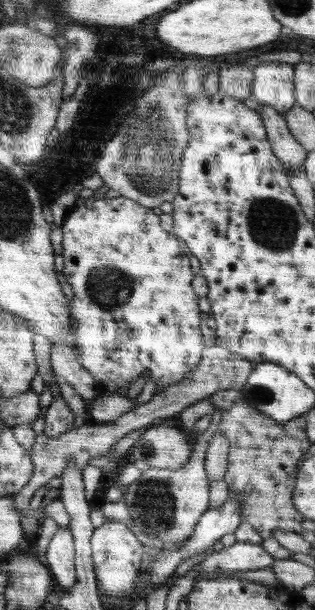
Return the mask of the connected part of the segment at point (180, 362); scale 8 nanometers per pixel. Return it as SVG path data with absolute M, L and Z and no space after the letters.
M124 196L99 200L88 198L85 199L81 206L75 205L71 208L64 218L61 230L63 231L62 256L65 263L62 274L67 278L75 293L75 296L70 301L73 350L83 368L86 368L94 376L97 385L101 387L101 393L109 382L115 382L120 389L124 384L135 382L144 372L149 372L147 380L156 382L155 390L158 393L164 391L164 388L170 384L183 380L191 371L194 371L201 361L205 348L200 329L202 320L199 318L199 315L201 312L197 305L199 297L193 291L192 286L195 275L191 271L191 263L189 263L189 256L187 256L188 250L179 244L174 234L163 230L160 224L160 216L154 214L150 208L141 206L141 204L137 204Z

